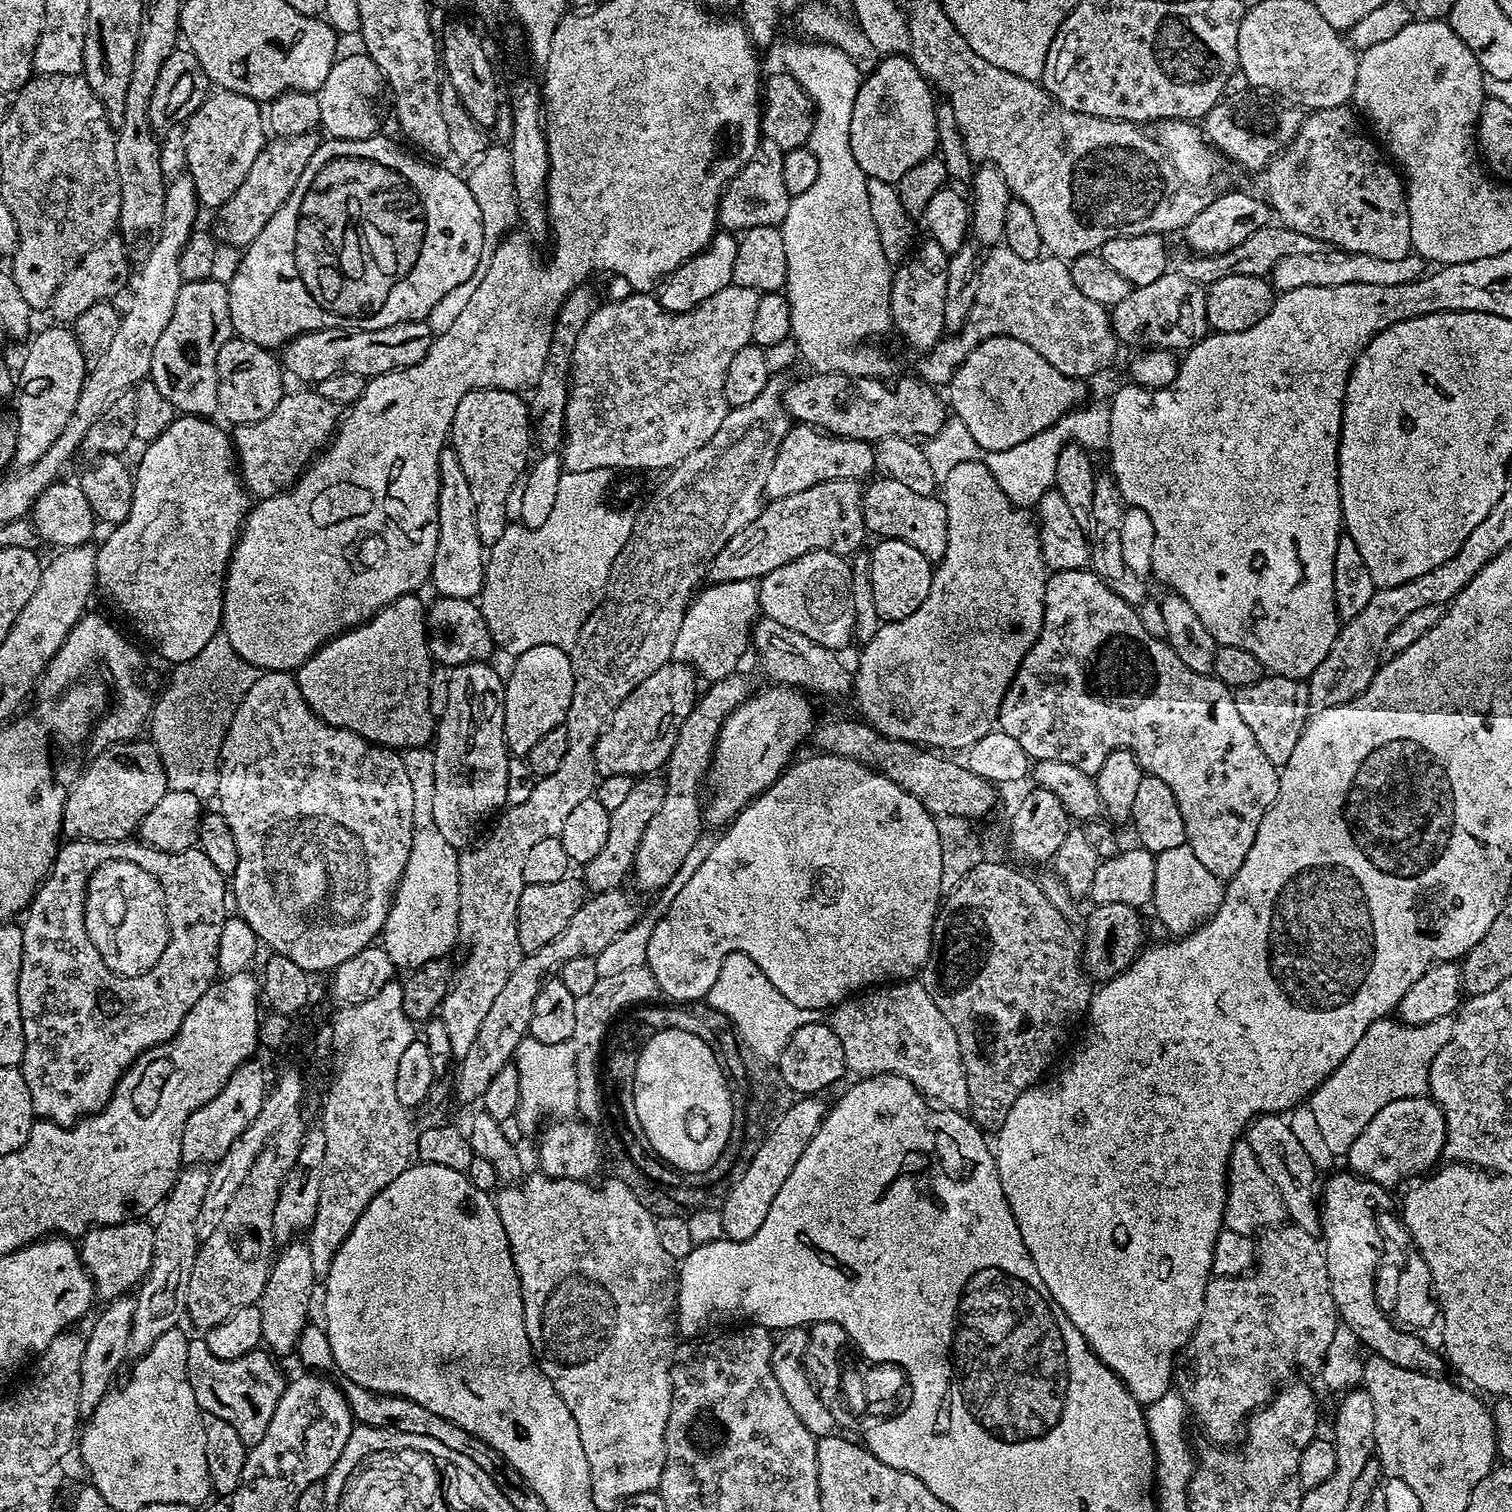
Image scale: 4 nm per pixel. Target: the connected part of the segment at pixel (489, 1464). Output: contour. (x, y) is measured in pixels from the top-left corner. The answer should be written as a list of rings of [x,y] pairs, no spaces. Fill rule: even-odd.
[[[380,1398],[377,1404],[356,1404],[355,1412],[360,1412],[360,1416],[355,1419],[356,1424],[367,1424],[372,1420],[372,1426],[397,1428],[410,1434],[423,1434],[426,1438],[435,1438],[451,1452],[462,1454],[462,1458],[470,1458],[470,1462],[474,1462],[474,1466],[478,1466],[492,1479],[496,1488],[502,1482],[502,1472],[506,1472],[510,1467],[510,1462],[506,1462],[506,1458],[502,1458],[502,1454],[498,1454],[498,1450],[494,1450],[492,1446],[482,1442],[482,1438],[462,1430],[462,1426],[454,1426],[454,1422],[426,1410],[426,1406],[418,1406],[418,1402],[413,1400]]]

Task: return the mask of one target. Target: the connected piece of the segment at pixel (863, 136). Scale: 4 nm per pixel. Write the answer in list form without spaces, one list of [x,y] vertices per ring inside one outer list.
[[[885,56],[879,61],[881,64],[873,70],[872,73],[865,75],[860,82],[858,90],[858,98],[854,98],[854,114],[850,118],[850,150],[854,150],[854,162],[858,162],[858,166],[862,166],[862,170],[867,174],[869,179],[878,178],[890,184],[897,184],[902,178],[902,174],[906,174],[906,170],[911,170],[913,166],[918,166],[918,162],[922,162],[926,158],[930,158],[938,148],[936,138],[936,106],[937,97],[934,95],[934,89],[929,84],[920,71],[914,66],[914,62],[907,56]]]

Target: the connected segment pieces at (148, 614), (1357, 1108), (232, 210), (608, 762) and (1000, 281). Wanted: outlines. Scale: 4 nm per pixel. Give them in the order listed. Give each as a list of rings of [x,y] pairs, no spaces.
[[[183,414],[177,415],[176,420],[171,426],[166,429],[162,434],[158,434],[158,438],[147,441],[144,453],[140,456],[140,465],[134,468],[134,479],[132,481],[132,489],[134,490],[134,498],[131,500],[130,514],[127,515],[120,524],[115,525],[109,532],[111,532],[108,538],[97,547],[96,558],[95,558],[95,572],[96,572],[96,584],[97,591],[99,595],[103,595],[107,602],[122,616],[124,616],[128,621],[130,621],[130,628],[132,631],[136,632],[138,635],[142,636],[144,639],[159,646],[162,656],[164,659],[170,661],[170,664],[178,665],[184,664],[189,661],[190,658],[194,658],[196,654],[199,653],[206,646],[206,643],[210,642],[210,638],[216,636],[221,629],[221,606],[223,604],[223,593],[224,593],[224,576],[228,569],[228,560],[232,556],[233,546],[236,543],[236,537],[239,536],[239,531],[243,525],[244,517],[247,516],[249,510],[251,509],[251,499],[247,489],[242,483],[242,477],[238,471],[238,465],[234,455],[234,449],[232,447],[232,436],[229,433],[216,432],[216,428],[212,425],[213,421],[211,419],[202,416],[186,416]]]
[[[1452,1016],[1422,1026],[1402,1024],[1392,1018],[1374,1022],[1370,1030],[1362,1034],[1362,1042],[1358,1042],[1358,1046],[1354,1046],[1344,1061],[1312,1092],[1312,1120],[1321,1142],[1334,1155],[1343,1157],[1354,1138],[1370,1126],[1370,1118],[1374,1118],[1382,1106],[1390,1106],[1390,1102],[1398,1102],[1398,1098],[1425,1095],[1434,1054],[1450,1042],[1455,1025]]]
[[[316,132],[273,139],[258,154],[258,158],[254,158],[254,166],[250,166],[250,174],[246,174],[242,186],[238,186],[235,194],[221,208],[215,209],[214,235],[217,241],[237,250],[243,250],[250,242],[254,242],[254,238],[262,234],[262,226],[266,226],[266,222],[278,214],[282,202],[294,194],[294,186],[298,178],[302,178],[302,170],[306,170],[310,158],[314,158],[314,150],[318,150],[321,142]]]
[[[669,662],[646,682],[642,682],[612,711],[598,742],[594,746],[596,771],[601,777],[631,776],[639,778],[645,774],[656,774],[667,765],[670,750],[682,730],[682,722],[692,712],[698,699],[696,692],[698,676],[686,664]]]
[[[1003,246],[989,247],[987,252],[980,262],[978,295],[974,298],[974,306],[970,306],[970,318],[960,332],[945,335],[929,352],[919,357],[918,376],[921,380],[933,386],[951,385],[954,374],[962,366],[962,362],[966,362],[970,353],[982,342],[999,336],[1009,336],[1018,342],[1026,342],[1026,346],[1038,350],[1038,354],[1042,354],[1042,358],[1046,358],[1046,362],[1050,362],[1050,366],[1054,366],[1054,370],[1064,376],[1089,378],[1088,376],[1111,366],[1118,348],[1120,349],[1120,341],[1112,326],[1111,313],[1100,303],[1086,298],[1086,294],[1082,294],[1082,290],[1074,286],[1072,269],[1065,261],[1047,254],[1038,260],[1018,258],[1014,250]]]

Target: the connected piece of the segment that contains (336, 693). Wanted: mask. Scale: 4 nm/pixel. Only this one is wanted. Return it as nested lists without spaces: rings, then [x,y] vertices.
[[[413,594],[390,602],[359,628],[341,632],[322,645],[304,665],[296,669],[296,684],[316,716],[336,728],[345,728],[366,738],[371,744],[381,744],[393,750],[422,748],[433,739],[437,727],[434,709],[430,706],[434,661],[428,649],[426,604],[420,598]]]

